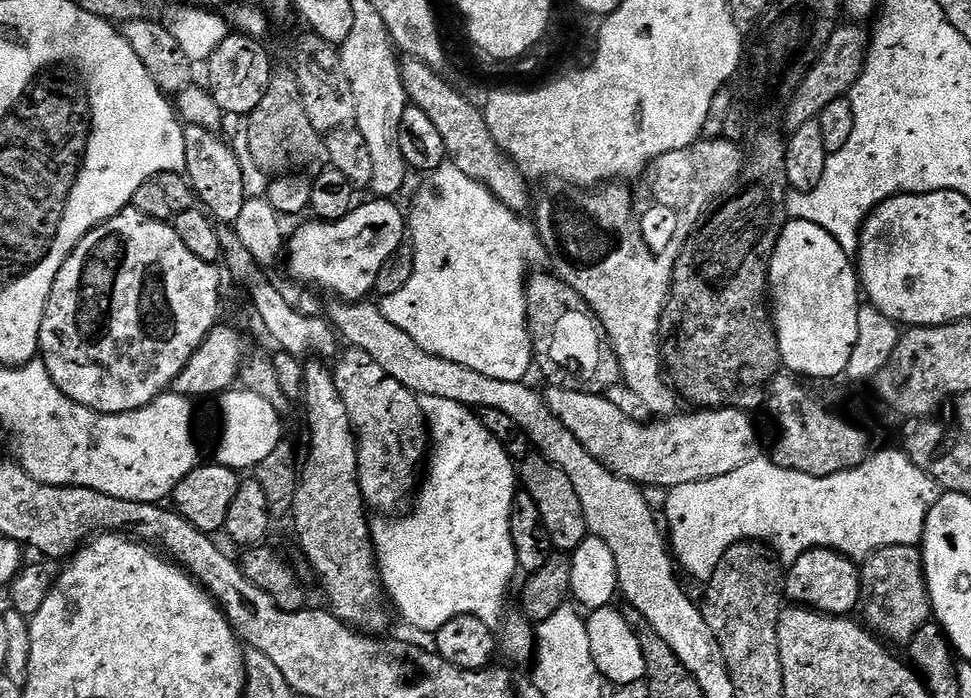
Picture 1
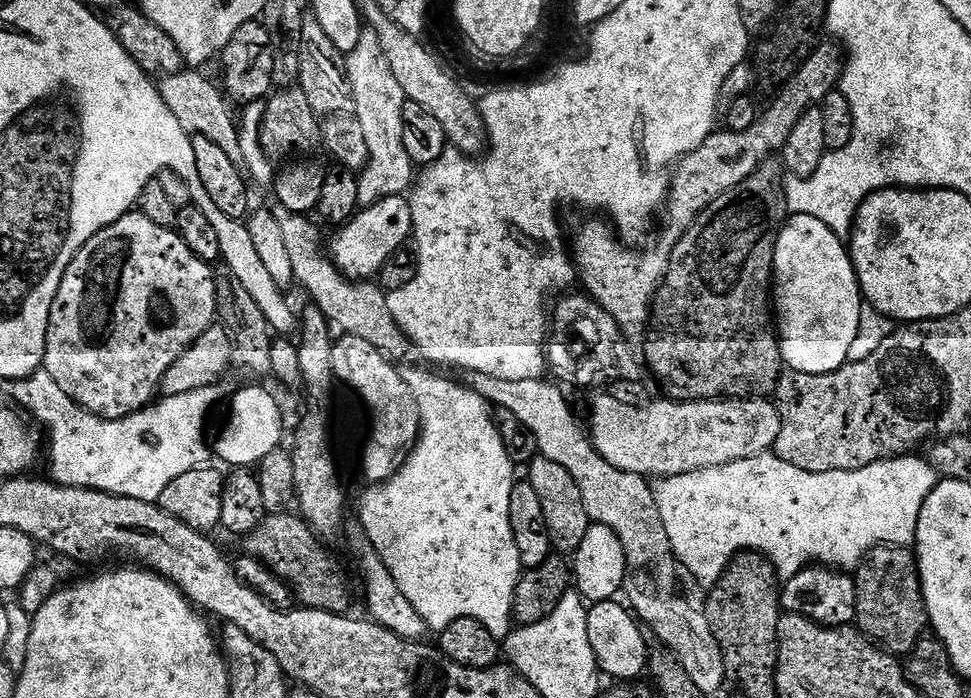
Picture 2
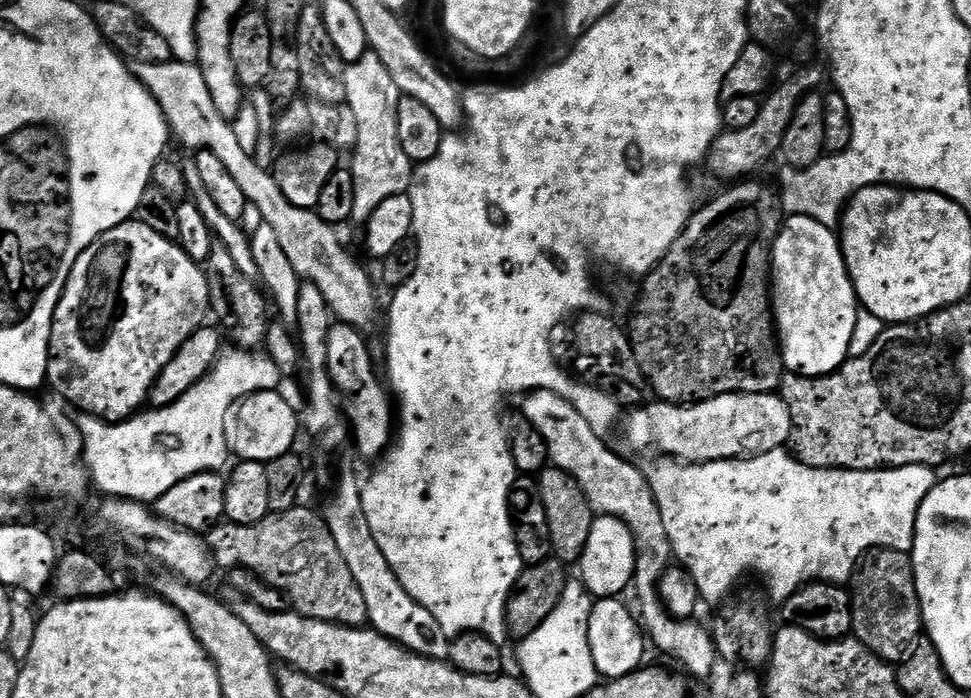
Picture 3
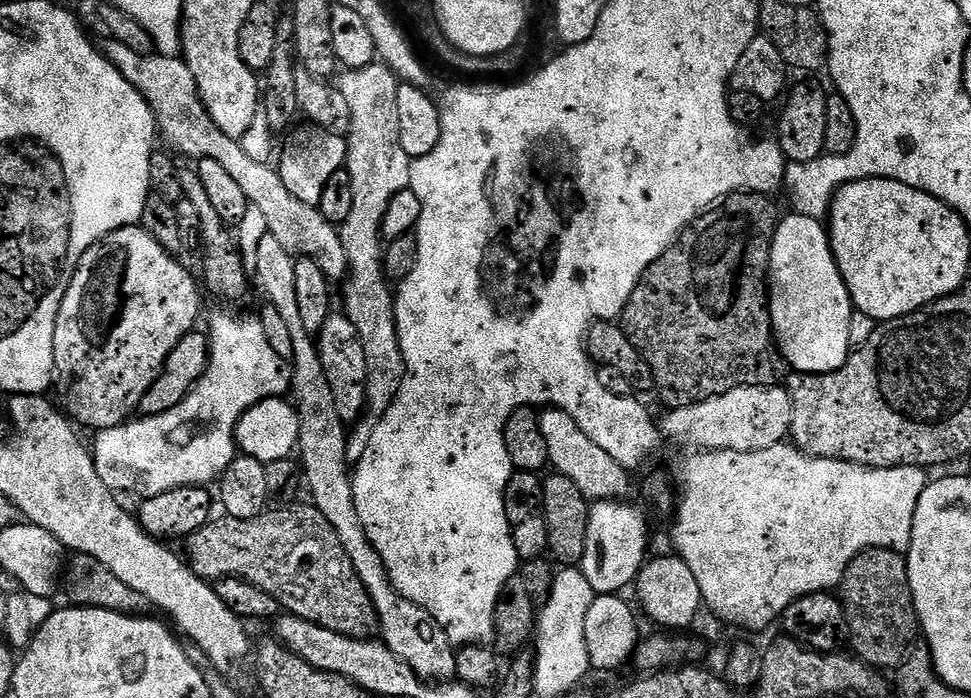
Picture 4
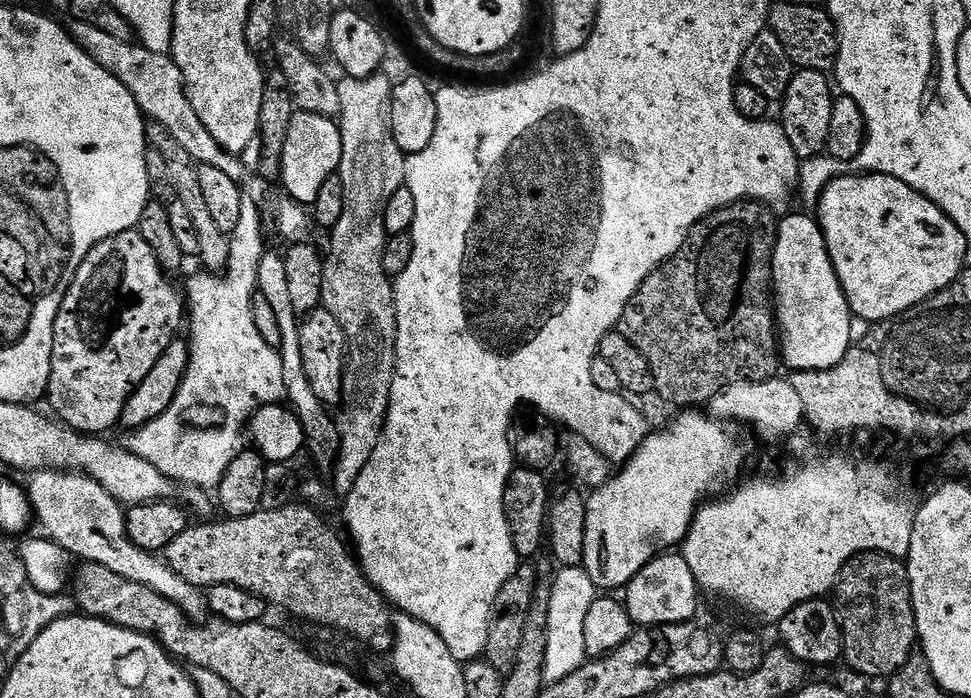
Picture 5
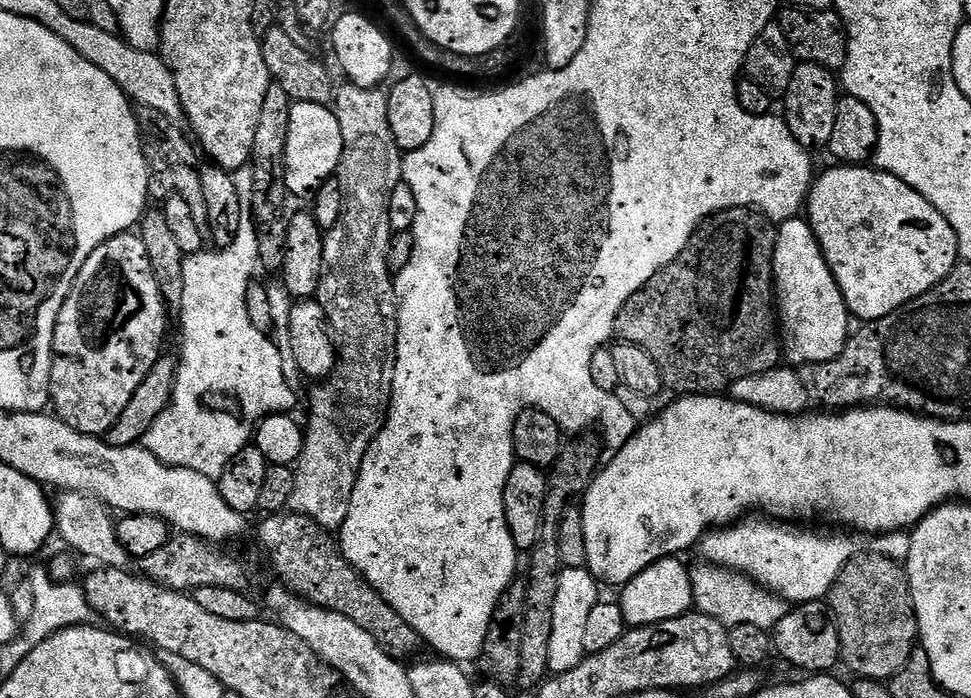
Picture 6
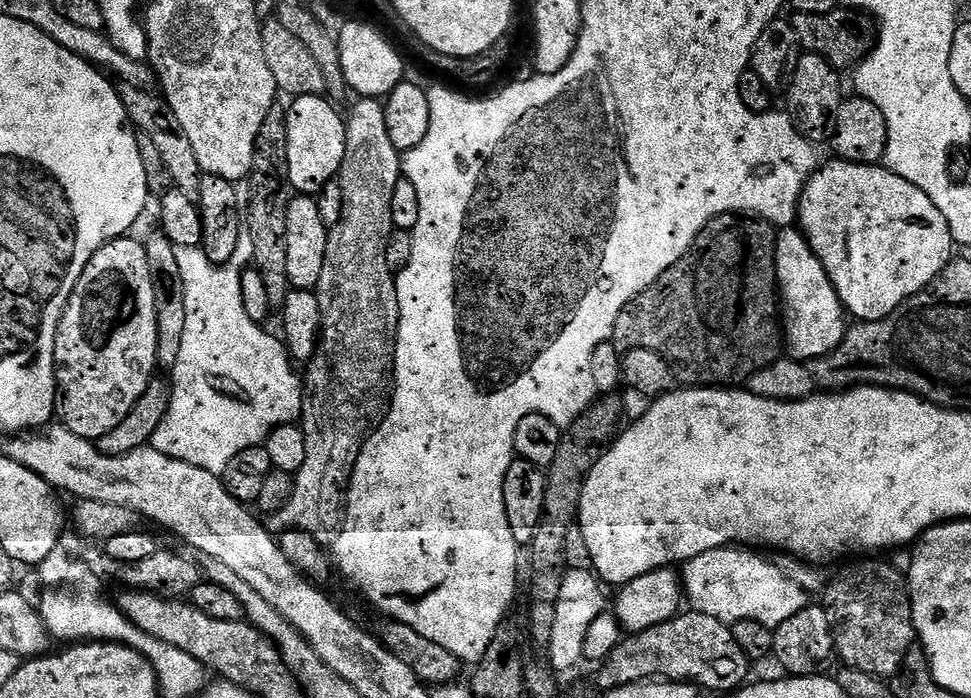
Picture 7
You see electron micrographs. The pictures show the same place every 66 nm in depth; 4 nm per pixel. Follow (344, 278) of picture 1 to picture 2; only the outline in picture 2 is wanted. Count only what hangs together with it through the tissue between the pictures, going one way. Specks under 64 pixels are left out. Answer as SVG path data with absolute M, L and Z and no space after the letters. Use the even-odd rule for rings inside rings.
M401 194L382 198L361 207L356 215L339 229L330 244L330 256L340 273L353 282L368 282L379 273L390 254L401 251L412 236L412 211L408 196Z

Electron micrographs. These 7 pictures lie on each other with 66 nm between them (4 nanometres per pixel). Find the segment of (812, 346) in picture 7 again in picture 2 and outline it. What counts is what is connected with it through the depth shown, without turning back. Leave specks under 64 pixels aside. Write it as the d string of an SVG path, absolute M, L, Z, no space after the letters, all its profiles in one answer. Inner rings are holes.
M789 215L783 223L783 228L779 231L776 242L776 253L774 254L774 266L772 267L774 277L774 316L778 321L778 337L780 342L780 353L784 359L785 365L791 371L801 372L802 374L810 374L817 376L818 374L826 374L838 370L846 363L849 363L847 355L850 346L853 345L854 336L858 332L859 310L862 303L862 293L860 283L856 281L856 271L852 265L852 257L849 249L846 247L845 241L841 237L836 236L827 228L825 222L820 222L817 218Z

